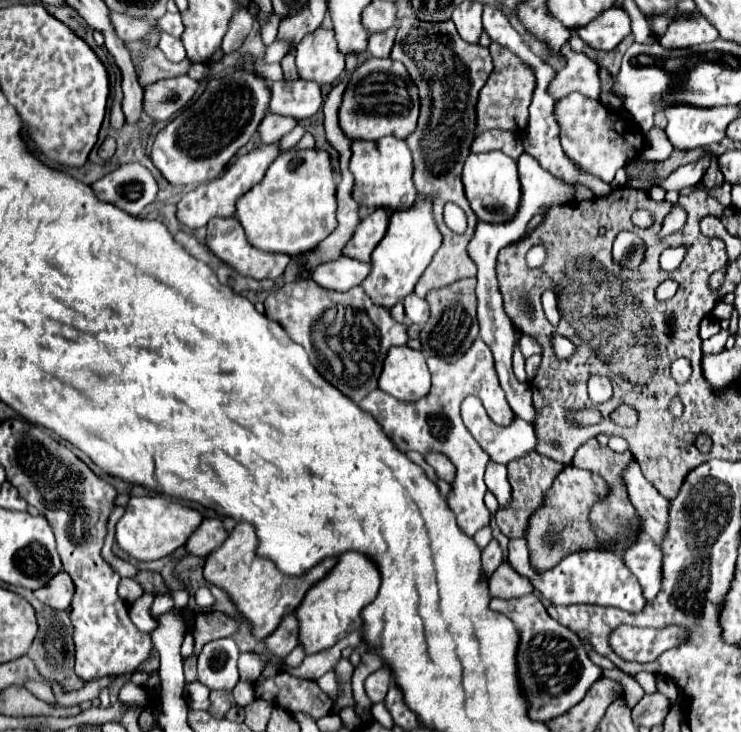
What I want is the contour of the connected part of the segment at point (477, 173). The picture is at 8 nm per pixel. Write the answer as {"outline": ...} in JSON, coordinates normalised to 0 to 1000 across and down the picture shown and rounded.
{"outline":[[[657,208],[657,210],[636,210],[625,230],[625,254],[628,268],[649,303],[676,306],[687,303],[692,292],[698,292],[698,281],[703,276],[703,249],[698,238],[698,221],[679,208]]]}

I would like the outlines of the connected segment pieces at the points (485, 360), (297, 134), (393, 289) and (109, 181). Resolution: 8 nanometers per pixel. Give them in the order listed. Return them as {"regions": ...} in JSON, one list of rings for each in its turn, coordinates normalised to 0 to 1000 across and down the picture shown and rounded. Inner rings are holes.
{"regions":[[[[641,464],[638,473],[628,486],[622,486],[613,496],[603,495],[598,489],[582,486],[576,490],[576,499],[584,527],[576,541],[565,544],[563,549],[541,549],[517,533],[506,533],[498,541],[493,541],[484,549],[484,557],[495,566],[501,566],[517,585],[517,590],[530,601],[536,615],[563,615],[565,620],[576,617],[595,617],[601,620],[617,639],[617,653],[609,658],[609,672],[603,675],[603,689],[611,697],[617,716],[625,719],[625,727],[638,735],[644,724],[652,719],[660,719],[660,697],[652,686],[652,678],[657,672],[657,664],[652,658],[652,648],[657,639],[657,631],[663,628],[660,620],[646,609],[646,604],[633,593],[630,582],[625,579],[619,568],[619,555],[628,546],[628,541],[638,538],[649,544],[660,571],[671,582],[687,582],[692,577],[695,566],[682,544],[682,536],[676,525],[671,522],[671,508],[665,500],[665,484],[655,467]]],[[[398,172],[385,189],[379,189],[379,194],[377,194],[377,202],[379,205],[390,205],[390,202],[395,202],[404,191],[406,191],[406,186],[412,183],[412,178],[406,175],[406,172]]],[[[565,268],[552,287],[533,287],[520,325],[511,331],[501,350],[501,374],[487,388],[490,396],[517,421],[530,421],[549,402],[557,399],[563,383],[576,369],[584,347],[595,336],[595,317],[584,298],[584,268]]],[[[166,224],[123,254],[134,273],[163,284],[177,295],[188,295],[215,262],[206,238],[190,224]]]]}

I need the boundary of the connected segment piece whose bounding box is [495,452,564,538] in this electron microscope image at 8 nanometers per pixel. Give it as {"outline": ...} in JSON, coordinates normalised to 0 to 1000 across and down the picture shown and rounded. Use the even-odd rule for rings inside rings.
{"outline":[[[725,617],[692,628],[684,634],[687,642],[687,658],[692,664],[692,683],[687,689],[687,694],[673,694],[668,708],[671,708],[671,719],[676,721],[676,727],[684,735],[706,735],[709,721],[711,721],[711,710],[714,705],[725,697],[725,691],[733,686],[733,672],[744,667],[750,650],[761,641],[761,635],[750,631],[746,627],[735,626]]]}

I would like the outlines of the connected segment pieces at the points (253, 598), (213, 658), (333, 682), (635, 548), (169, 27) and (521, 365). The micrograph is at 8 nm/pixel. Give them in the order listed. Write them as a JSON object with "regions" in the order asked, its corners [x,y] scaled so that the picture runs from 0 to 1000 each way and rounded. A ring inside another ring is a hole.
{"regions":[[[[323,713],[309,730],[309,735],[301,740],[301,746],[279,760],[274,784],[279,795],[298,801],[304,809],[312,811],[325,842],[339,847],[344,869],[360,872],[377,855],[382,842],[395,836],[409,822],[414,806],[455,770],[455,762],[439,762],[436,768],[422,773],[422,779],[414,779],[414,784],[395,790],[374,781],[374,773],[363,762],[352,762],[344,751],[347,751],[347,735],[341,716]]],[[[312,872],[279,877],[269,891],[269,932],[282,943],[314,943],[314,937],[323,932],[320,899],[323,885]]],[[[441,918],[430,926],[430,937],[436,940],[439,948],[444,948],[444,954],[449,956],[449,975],[452,973],[452,959],[455,959],[455,951],[457,951],[457,937],[455,937],[455,921],[452,918]]],[[[862,735],[841,757],[843,773],[857,784],[868,803],[868,814],[881,820],[892,801],[892,751],[876,735]]],[[[223,19],[217,27],[215,27],[215,38],[223,38],[231,49],[244,49],[247,44],[247,30],[244,30],[244,22],[242,19]]],[[[692,478],[692,508],[700,516],[700,522],[711,519],[711,514],[709,514],[709,489],[706,489],[703,478]]]]}

